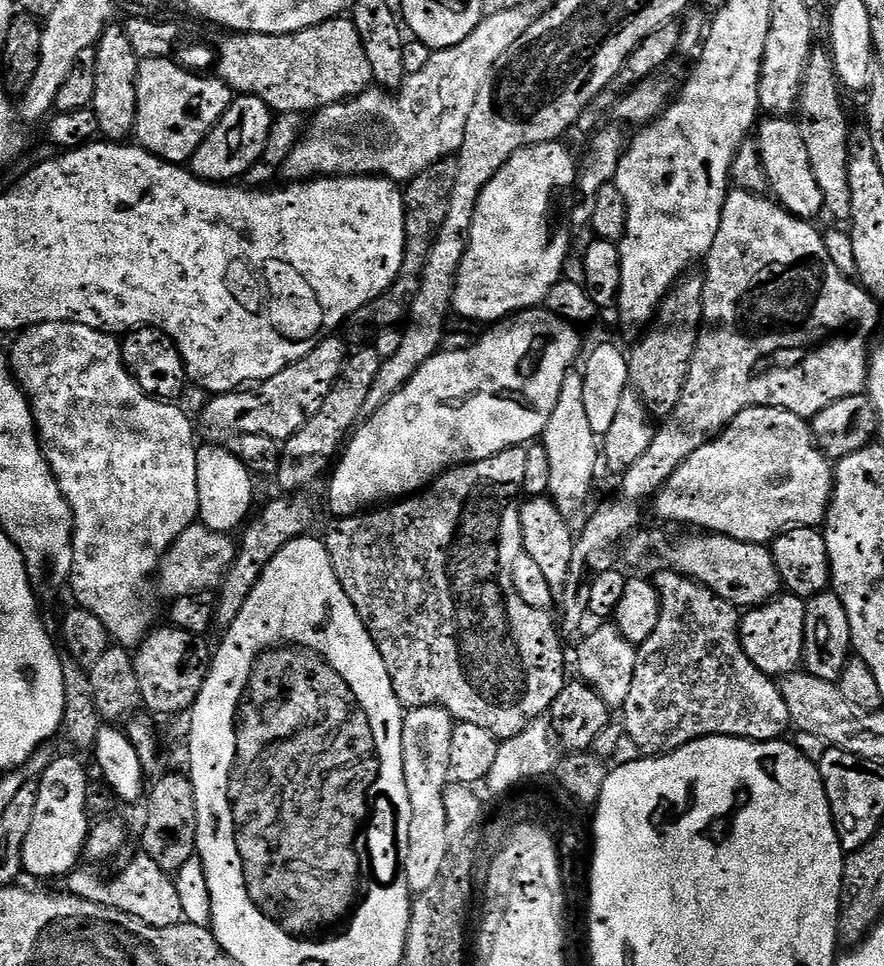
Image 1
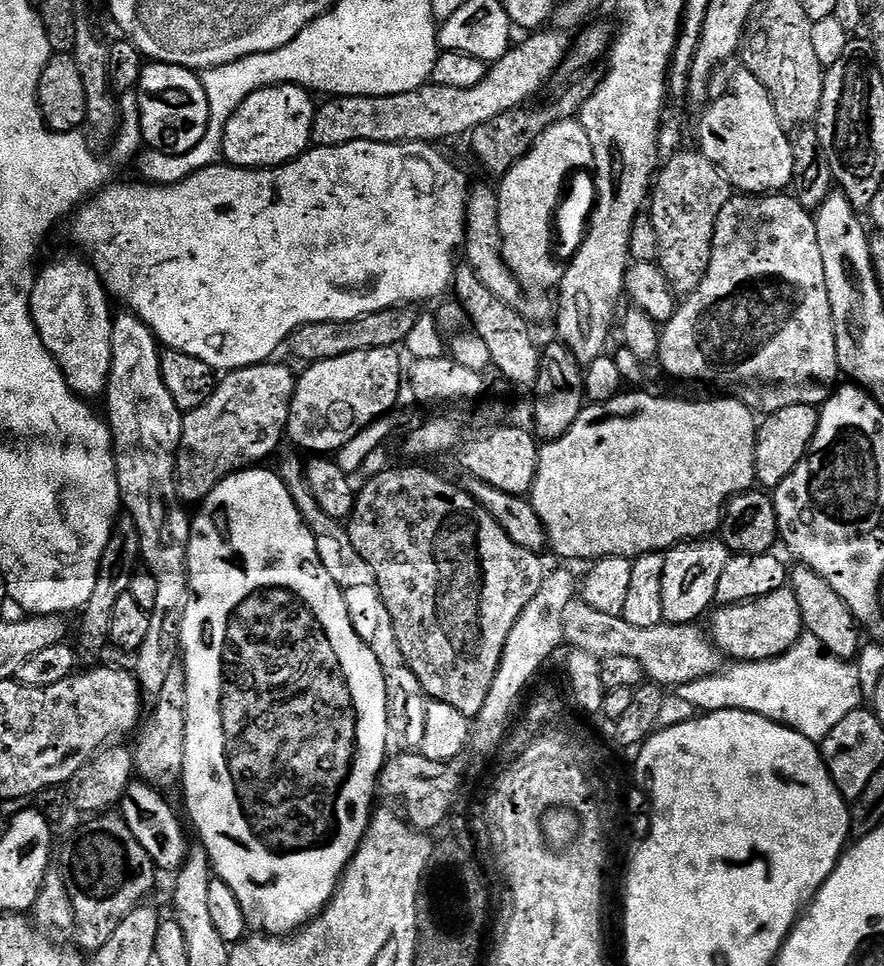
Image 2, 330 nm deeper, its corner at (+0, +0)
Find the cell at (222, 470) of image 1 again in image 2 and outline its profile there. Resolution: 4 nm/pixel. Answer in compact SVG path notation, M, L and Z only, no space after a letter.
M249 466L239 472L233 472L231 476L226 477L218 486L199 505L200 513L195 513L192 520L192 533L188 543L188 600L184 603L184 617L180 627L180 651L182 653L182 663L184 673L186 674L186 758L184 759L184 775L182 777L182 787L184 786L184 804L188 807L188 816L192 819L192 824L196 827L199 843L204 845L208 852L208 857L212 863L212 871L238 898L238 906L242 906L242 914L246 918L249 929L255 930L260 934L270 936L285 937L299 929L301 926L312 920L324 905L331 900L332 895L336 893L336 887L340 885L340 877L344 875L344 870L352 861L353 854L358 850L360 841L368 832L368 825L372 823L374 807L372 808L372 799L378 796L378 781L380 771L384 768L384 762L389 755L388 742L390 743L390 729L387 724L387 698L386 682L382 678L382 666L378 666L378 658L358 638L354 626L348 617L344 595L339 586L326 574L326 566L322 566L322 558L318 558L318 550L310 530L301 520L294 502L290 498L288 488L280 481L279 475L275 471L267 472L264 466Z

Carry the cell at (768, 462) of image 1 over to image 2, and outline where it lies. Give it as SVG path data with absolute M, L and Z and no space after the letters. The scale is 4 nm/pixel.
M624 390L620 395L615 396L613 400L607 400L601 404L589 403L578 414L578 422L574 422L574 426L570 426L570 430L562 438L547 441L540 449L540 457L538 458L538 470L536 477L532 483L532 491L530 493L530 502L534 506L534 510L538 514L538 518L542 522L542 526L548 535L548 548L556 551L564 560L588 560L587 562L595 562L606 558L607 556L627 556L635 558L644 556L648 552L667 553L668 549L676 547L690 540L698 540L708 538L719 529L720 518L724 513L724 505L727 504L731 496L736 496L739 492L747 492L756 484L756 471L754 470L754 450L756 449L756 429L758 427L757 417L752 409L744 405L743 400L739 398L724 398L728 400L671 400L668 396L651 396L648 392L640 392L644 390Z

